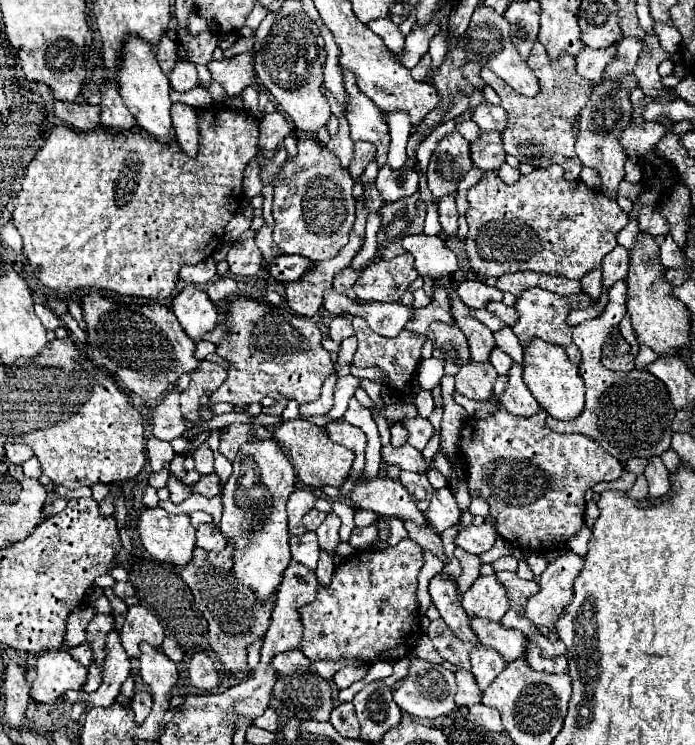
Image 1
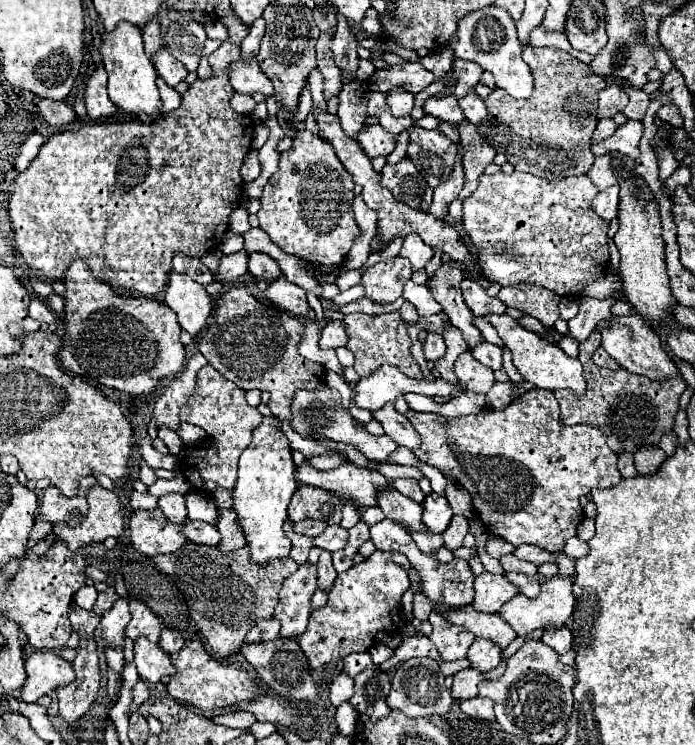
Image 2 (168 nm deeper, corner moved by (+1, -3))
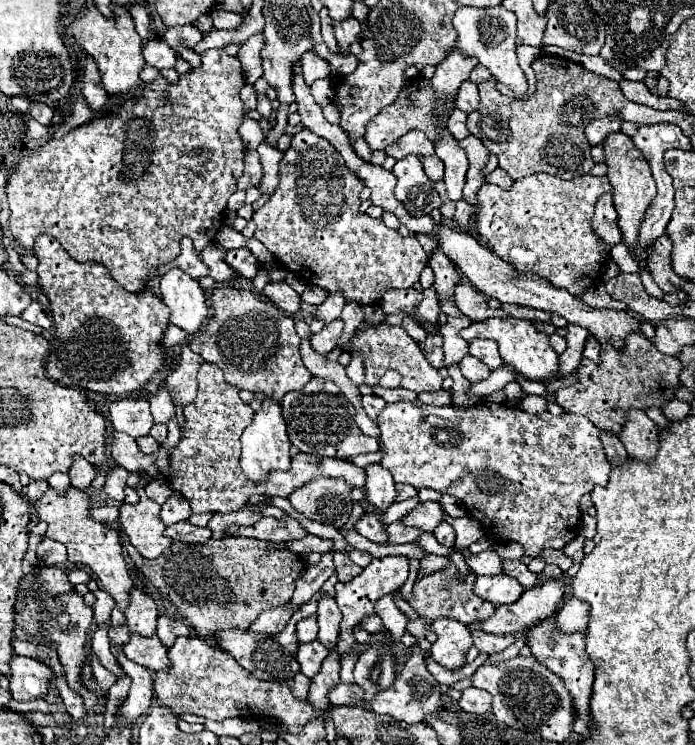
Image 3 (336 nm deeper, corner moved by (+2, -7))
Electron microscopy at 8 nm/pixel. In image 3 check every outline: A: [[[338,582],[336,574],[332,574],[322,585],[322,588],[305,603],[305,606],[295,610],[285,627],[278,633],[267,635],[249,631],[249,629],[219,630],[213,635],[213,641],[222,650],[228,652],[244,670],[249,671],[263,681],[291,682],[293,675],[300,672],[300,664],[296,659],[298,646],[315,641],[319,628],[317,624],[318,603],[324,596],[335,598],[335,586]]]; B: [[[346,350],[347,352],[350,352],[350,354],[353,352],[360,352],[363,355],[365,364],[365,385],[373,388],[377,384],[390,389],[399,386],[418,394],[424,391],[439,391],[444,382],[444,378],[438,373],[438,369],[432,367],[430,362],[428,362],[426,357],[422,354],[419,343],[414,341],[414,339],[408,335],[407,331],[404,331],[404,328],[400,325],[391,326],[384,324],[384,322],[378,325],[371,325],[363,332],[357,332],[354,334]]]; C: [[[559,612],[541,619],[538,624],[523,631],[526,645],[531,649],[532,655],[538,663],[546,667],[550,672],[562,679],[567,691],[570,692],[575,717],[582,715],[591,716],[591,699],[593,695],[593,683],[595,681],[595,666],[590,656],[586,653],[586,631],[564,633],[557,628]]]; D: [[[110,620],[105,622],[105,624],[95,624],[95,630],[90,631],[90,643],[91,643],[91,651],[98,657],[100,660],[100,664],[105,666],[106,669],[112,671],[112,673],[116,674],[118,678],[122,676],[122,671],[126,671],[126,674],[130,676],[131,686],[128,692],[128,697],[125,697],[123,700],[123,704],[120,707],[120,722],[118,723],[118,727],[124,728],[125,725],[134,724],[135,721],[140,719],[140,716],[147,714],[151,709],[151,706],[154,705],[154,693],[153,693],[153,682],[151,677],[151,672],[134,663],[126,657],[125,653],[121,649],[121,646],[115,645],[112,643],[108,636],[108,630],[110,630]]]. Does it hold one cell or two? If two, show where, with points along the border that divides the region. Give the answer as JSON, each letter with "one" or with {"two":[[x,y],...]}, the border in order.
{"A":{"two":[[316,614],[308,615],[296,625],[295,634],[301,643]]},"B":{"two":[[378,383],[379,379],[389,369],[393,369],[401,377],[399,385]]},"C":"one","D":{"two":[[111,642],[109,644],[109,651],[123,669]]}}

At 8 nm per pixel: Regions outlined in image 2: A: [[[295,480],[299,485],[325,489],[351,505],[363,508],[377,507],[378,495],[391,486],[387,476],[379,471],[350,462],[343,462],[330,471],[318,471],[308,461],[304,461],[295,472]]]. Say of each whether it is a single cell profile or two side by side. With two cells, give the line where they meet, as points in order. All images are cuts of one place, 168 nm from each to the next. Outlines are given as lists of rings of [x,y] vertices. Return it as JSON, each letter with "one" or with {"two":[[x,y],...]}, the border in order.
{"A":"one"}

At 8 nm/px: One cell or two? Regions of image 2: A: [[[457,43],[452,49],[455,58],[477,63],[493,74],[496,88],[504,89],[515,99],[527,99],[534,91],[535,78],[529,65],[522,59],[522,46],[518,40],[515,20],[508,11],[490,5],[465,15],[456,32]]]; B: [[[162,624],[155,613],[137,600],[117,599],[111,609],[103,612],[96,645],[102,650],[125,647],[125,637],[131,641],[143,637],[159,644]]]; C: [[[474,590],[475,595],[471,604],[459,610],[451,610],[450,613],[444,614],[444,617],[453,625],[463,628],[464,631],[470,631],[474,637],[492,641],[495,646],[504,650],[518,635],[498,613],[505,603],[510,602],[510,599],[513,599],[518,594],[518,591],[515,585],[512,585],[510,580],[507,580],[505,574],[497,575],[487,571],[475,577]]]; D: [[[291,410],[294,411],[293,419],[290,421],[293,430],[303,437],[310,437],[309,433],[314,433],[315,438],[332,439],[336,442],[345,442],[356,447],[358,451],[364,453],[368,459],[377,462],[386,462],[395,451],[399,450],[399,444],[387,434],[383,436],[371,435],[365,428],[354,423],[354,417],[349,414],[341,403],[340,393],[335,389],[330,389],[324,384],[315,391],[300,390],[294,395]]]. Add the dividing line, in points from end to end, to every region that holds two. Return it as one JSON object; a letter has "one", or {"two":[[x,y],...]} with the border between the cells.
{"A":"one","B":{"two":[[129,600],[127,605],[130,617],[124,627],[124,634],[126,636]]},"C":{"two":[[470,605],[483,613],[497,614]]},"D":"one"}

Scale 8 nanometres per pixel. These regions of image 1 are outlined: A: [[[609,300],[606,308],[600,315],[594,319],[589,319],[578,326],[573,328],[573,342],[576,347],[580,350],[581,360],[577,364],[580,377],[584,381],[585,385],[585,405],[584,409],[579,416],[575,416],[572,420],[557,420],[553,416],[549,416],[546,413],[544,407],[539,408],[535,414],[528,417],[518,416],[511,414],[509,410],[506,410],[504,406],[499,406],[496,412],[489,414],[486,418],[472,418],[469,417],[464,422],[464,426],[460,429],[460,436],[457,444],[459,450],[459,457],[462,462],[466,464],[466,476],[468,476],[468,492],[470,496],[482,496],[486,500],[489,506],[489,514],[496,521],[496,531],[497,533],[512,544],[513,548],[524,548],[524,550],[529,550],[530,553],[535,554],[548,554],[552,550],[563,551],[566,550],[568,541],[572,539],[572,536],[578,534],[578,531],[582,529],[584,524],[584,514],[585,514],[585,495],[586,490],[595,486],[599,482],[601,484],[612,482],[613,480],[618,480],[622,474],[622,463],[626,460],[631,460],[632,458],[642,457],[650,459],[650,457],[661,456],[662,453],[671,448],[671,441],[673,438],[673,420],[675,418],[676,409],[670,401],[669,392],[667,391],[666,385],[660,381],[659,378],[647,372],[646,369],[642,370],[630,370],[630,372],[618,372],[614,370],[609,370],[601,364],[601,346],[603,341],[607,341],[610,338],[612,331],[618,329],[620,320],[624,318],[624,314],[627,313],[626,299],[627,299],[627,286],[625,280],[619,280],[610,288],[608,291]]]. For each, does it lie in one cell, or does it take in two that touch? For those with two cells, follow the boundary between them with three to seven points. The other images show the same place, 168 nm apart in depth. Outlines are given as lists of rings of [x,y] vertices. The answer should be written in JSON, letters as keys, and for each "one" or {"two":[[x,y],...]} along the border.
{"A":{"two":[[548,414],[545,423],[554,431],[561,433],[583,433],[595,439],[621,463]]}}

